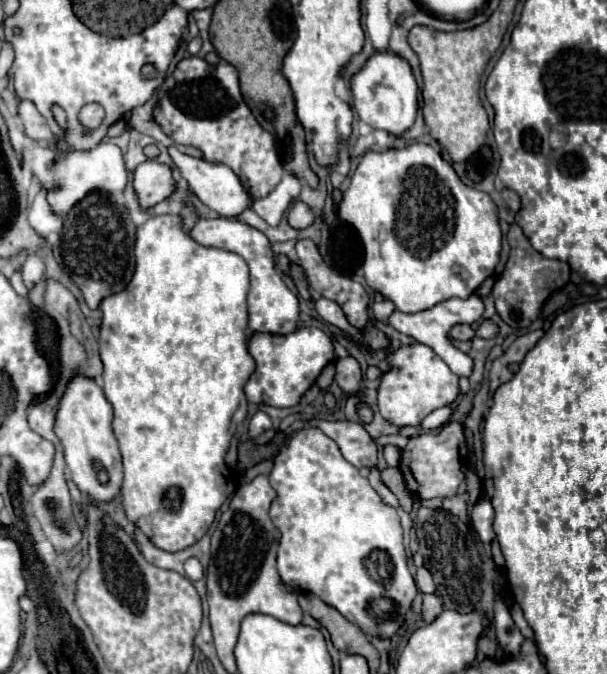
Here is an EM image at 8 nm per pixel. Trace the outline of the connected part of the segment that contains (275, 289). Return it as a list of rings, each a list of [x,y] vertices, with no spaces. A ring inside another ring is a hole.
[[[216,218],[216,220],[198,220],[196,226],[190,230],[190,236],[202,246],[222,248],[222,250],[234,252],[246,260],[246,264],[250,268],[250,292],[247,296],[248,326],[252,328],[253,332],[285,334],[296,329],[298,314],[300,314],[298,296],[288,290],[282,276],[276,272],[270,240],[262,232],[258,232],[238,220]]]

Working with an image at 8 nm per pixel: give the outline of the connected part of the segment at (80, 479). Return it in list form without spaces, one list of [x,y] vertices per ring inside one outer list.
[[[76,376],[68,384],[58,406],[54,430],[62,440],[66,464],[78,490],[98,504],[108,504],[118,498],[122,486],[122,456],[112,432],[112,406],[94,380]]]

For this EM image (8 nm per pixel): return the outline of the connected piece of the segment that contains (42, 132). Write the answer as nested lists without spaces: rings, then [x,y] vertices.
[[[20,100],[18,116],[20,116],[22,124],[24,124],[26,134],[32,140],[50,140],[52,138],[52,132],[48,130],[48,124],[44,122],[44,116],[36,110],[36,106],[32,106],[32,102]]]

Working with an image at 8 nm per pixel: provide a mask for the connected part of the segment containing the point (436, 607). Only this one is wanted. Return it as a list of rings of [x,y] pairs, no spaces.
[[[424,594],[422,602],[422,618],[424,622],[432,622],[442,612],[442,602],[436,594]]]

